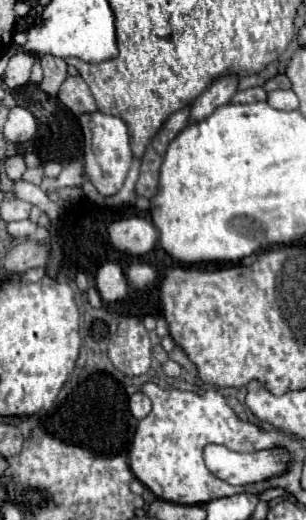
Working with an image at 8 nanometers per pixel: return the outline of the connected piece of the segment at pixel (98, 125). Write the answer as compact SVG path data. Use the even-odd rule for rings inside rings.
M99 111L79 117L79 123L85 137L85 171L101 195L105 197L115 195L123 187L123 181L127 177L129 165L133 159L127 125L119 117L105 115Z

